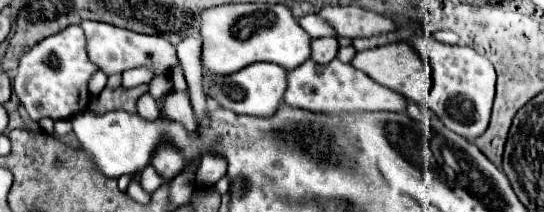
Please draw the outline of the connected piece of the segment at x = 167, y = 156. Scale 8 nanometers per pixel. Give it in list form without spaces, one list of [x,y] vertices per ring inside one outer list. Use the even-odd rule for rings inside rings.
[[[160,145],[156,157],[152,159],[152,167],[158,171],[160,177],[172,181],[184,171],[184,159],[180,157],[178,149],[172,149],[172,145]]]

